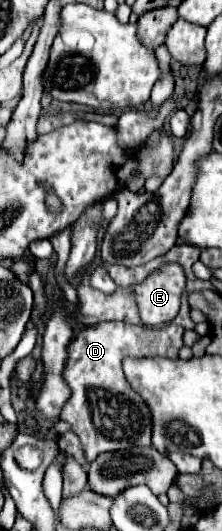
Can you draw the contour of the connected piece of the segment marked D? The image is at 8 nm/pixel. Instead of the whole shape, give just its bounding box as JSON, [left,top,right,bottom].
[60,321,182,463]

